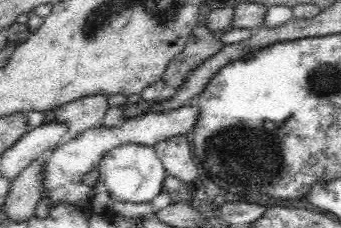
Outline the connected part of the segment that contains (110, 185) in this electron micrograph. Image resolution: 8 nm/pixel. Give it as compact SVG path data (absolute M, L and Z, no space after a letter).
M128 143L114 147L104 155L97 169L102 184L109 192L111 199L123 203L149 203L163 190L166 169L157 157L154 147Z

